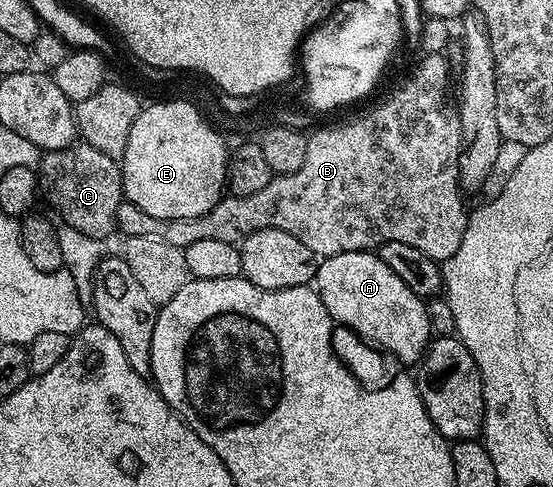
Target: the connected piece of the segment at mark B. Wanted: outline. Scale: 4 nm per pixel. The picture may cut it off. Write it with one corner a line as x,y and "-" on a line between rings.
443,53
423,55
421,57
422,65
419,68
412,69
410,77
399,88
392,89
375,108
370,108
367,112
352,117
351,120
338,120
335,124
326,124
323,128
316,129
314,133
309,133
306,141
306,153
304,154
304,166
300,166
300,170
296,170
292,174
275,175
268,182
268,186
264,186
264,190
247,196
223,195
222,199
216,202
216,206
208,214
196,218
176,218
175,220
157,220
152,218
152,214
144,214
144,210
140,210
140,206
124,202
118,208
117,231
119,233
122,231
123,237
135,236
136,234
158,235
160,238
164,238
164,242
172,242
172,246
184,250
188,246
192,246
192,242
200,242
203,238
216,238
219,242
238,244
256,230
279,228
284,230
284,234
292,234
292,238
300,238
300,242
304,242
304,246
308,246
308,250
312,250
315,257
318,258
335,256
341,252
377,250
384,242
408,242
408,246
416,246
416,250
428,254
428,258
439,262
452,258
452,254
456,254
456,250
460,250
460,242
464,238
468,207
466,208
465,202
462,201
464,189
458,183
458,163
462,153
462,127
455,109
451,105
450,108
446,105
446,87
450,84
450,64
445,58
446,56

